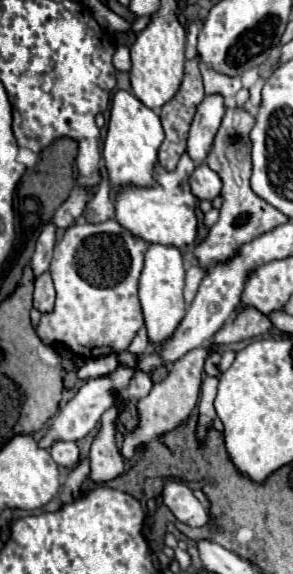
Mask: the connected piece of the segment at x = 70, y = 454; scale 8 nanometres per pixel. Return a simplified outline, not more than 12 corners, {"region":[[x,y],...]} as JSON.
{"region":[[74,442],[54,444],[48,452],[56,464],[72,468],[80,460]]}

